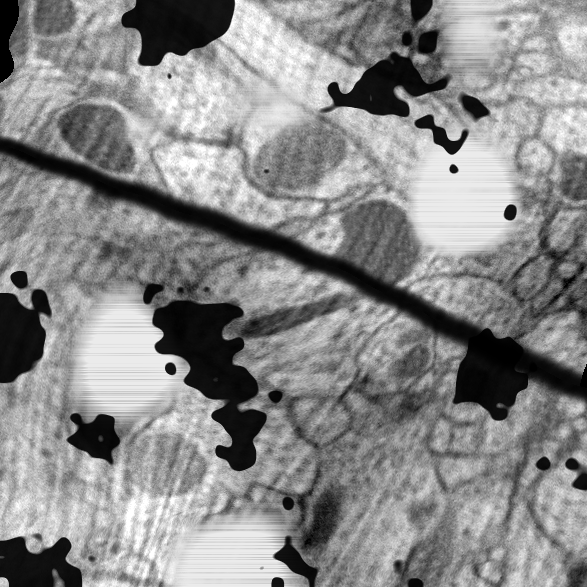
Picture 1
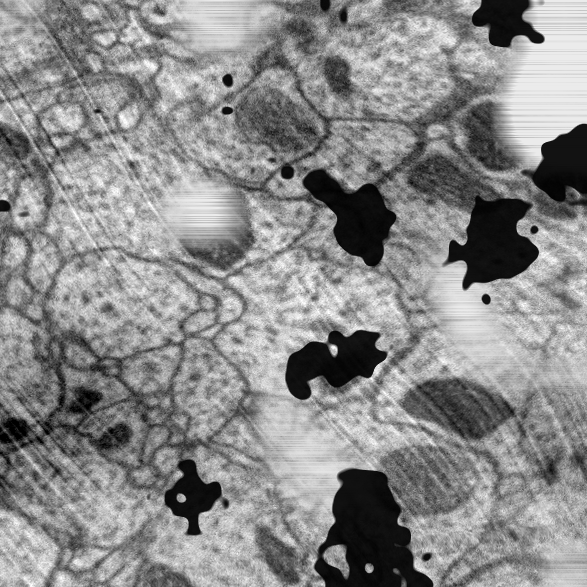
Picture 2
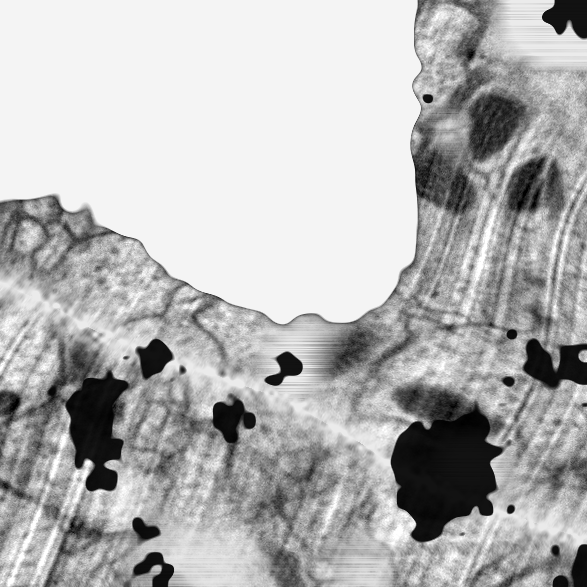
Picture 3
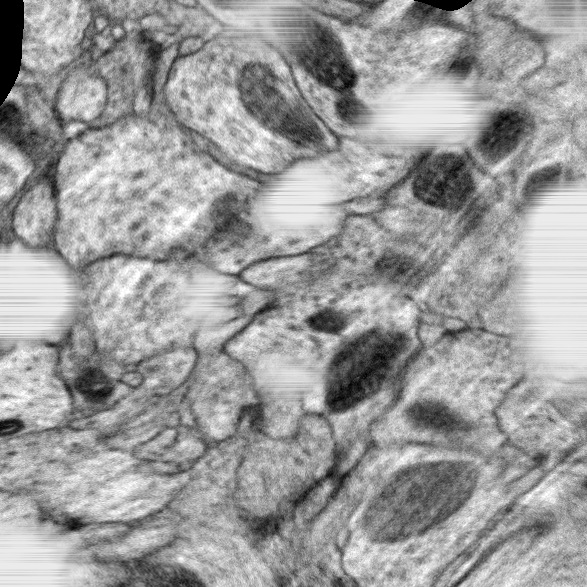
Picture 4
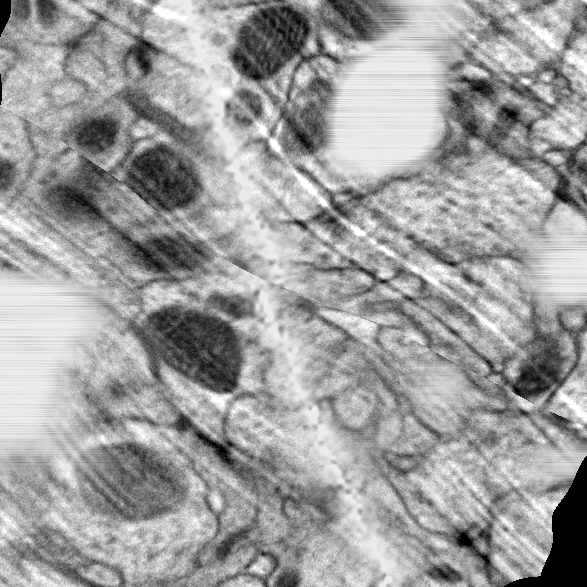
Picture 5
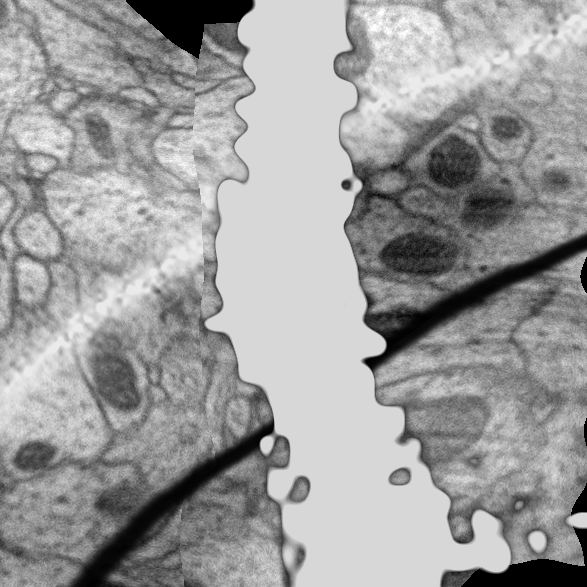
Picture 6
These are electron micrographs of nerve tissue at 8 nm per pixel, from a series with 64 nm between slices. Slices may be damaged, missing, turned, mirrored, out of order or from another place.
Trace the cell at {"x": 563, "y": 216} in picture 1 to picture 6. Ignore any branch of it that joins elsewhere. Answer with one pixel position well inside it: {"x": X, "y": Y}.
{"x": 36, "y": 236}

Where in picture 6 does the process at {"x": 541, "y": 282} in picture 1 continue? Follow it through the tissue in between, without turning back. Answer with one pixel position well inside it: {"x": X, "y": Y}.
{"x": 63, "y": 307}

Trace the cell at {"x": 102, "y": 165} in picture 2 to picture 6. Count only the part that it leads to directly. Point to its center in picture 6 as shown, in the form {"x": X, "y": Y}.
{"x": 99, "y": 215}

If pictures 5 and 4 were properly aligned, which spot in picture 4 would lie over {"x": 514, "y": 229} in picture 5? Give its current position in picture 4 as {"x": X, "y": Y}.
{"x": 88, "y": 223}

